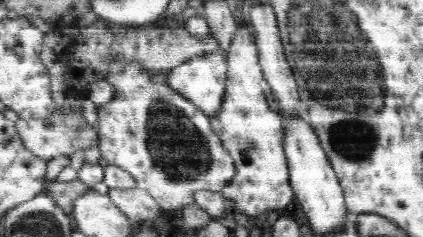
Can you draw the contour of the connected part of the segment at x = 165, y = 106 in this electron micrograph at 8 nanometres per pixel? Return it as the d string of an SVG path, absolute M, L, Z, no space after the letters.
M122 60L110 63L105 80L115 87L115 99L98 106L98 130L101 158L107 165L125 170L136 181L137 187L145 189L166 210L183 209L194 204L194 195L199 190L219 192L235 178L234 158L223 147L219 136L211 127L210 116L197 109L187 98L175 93L166 84L169 70L150 74L142 66L131 65Z

